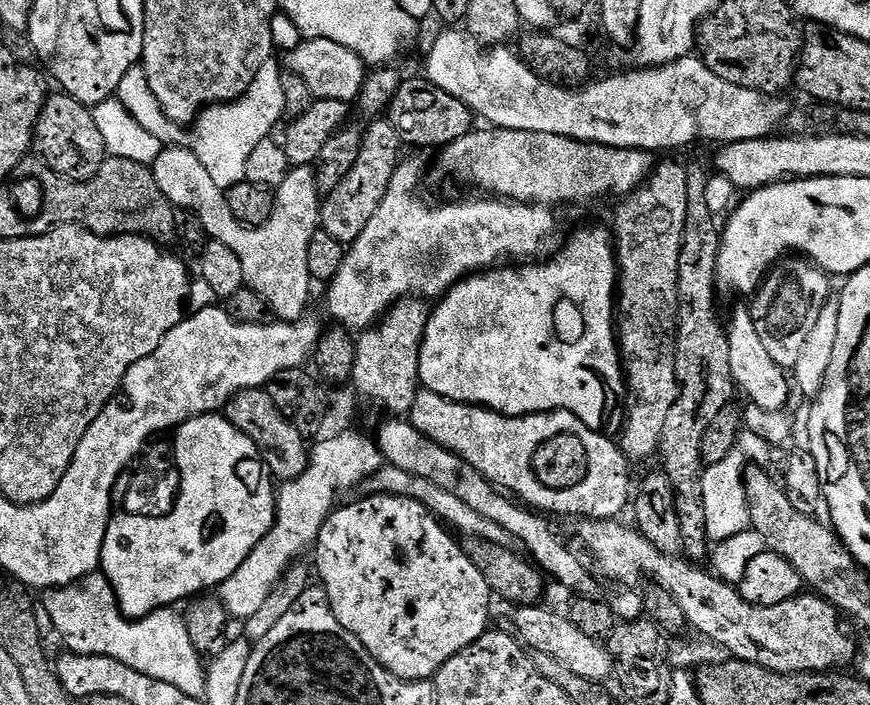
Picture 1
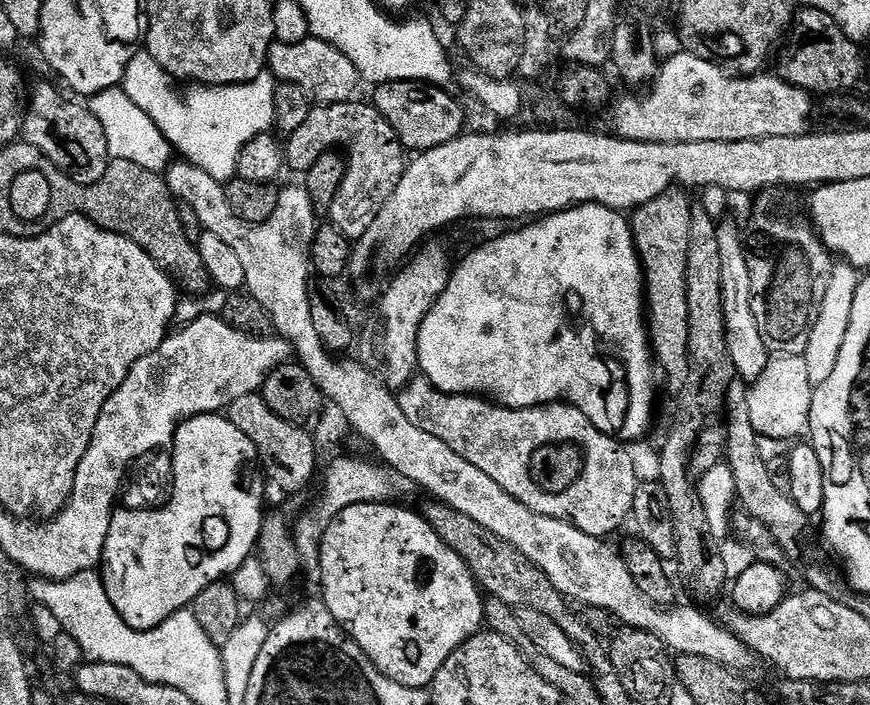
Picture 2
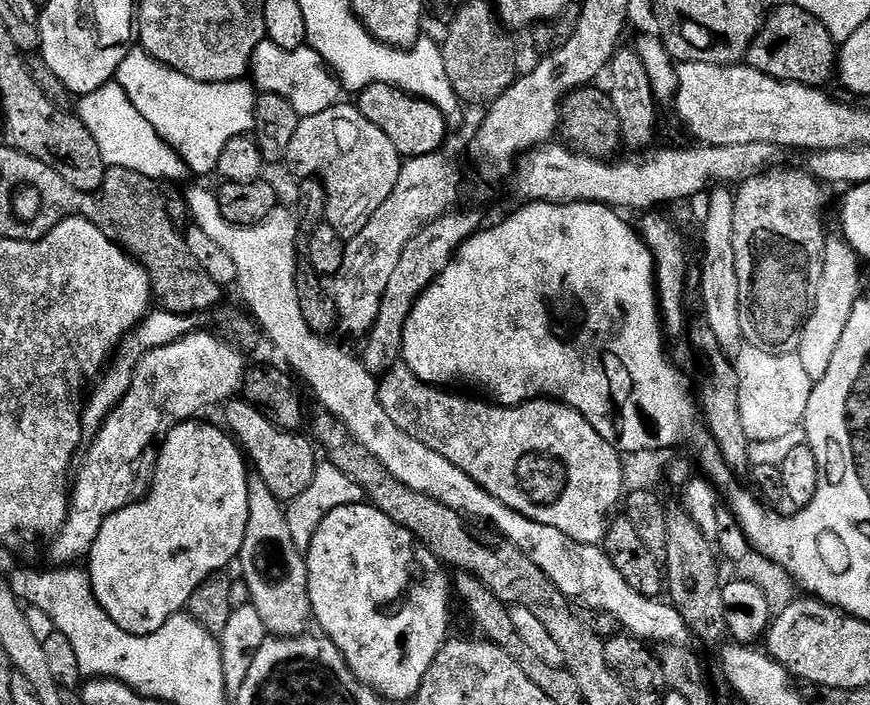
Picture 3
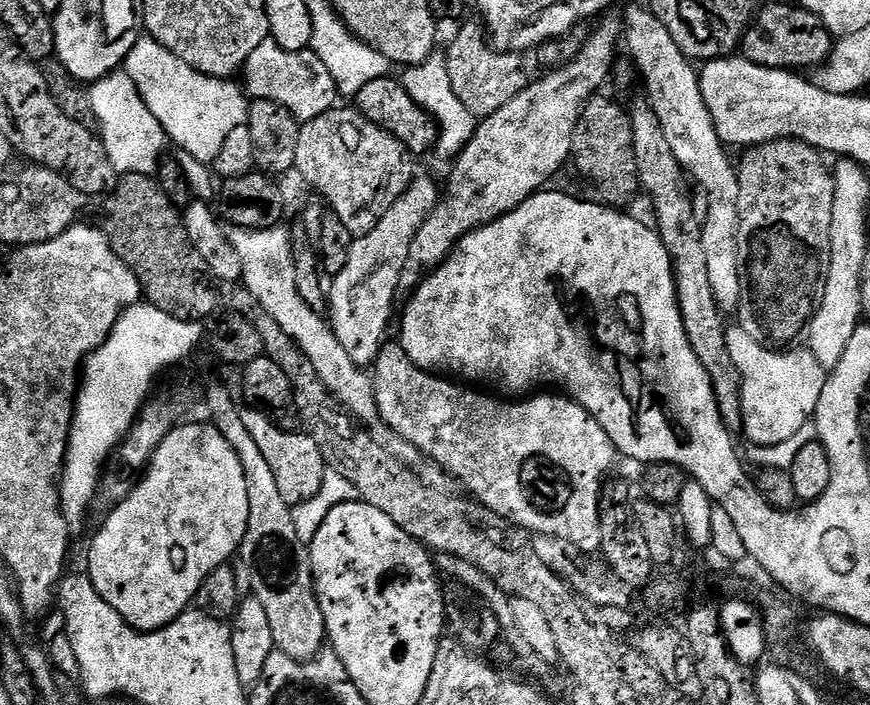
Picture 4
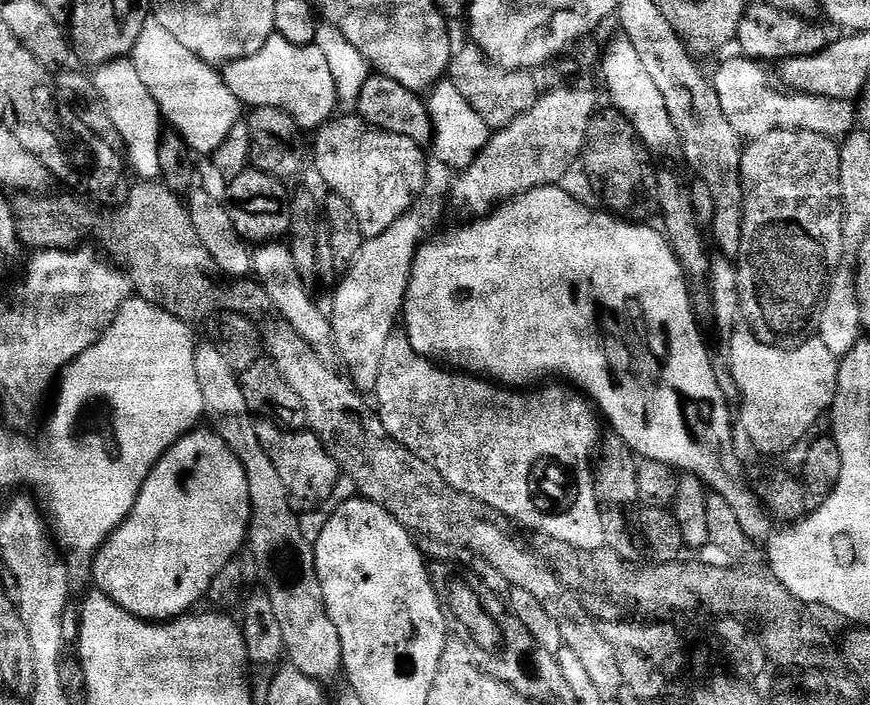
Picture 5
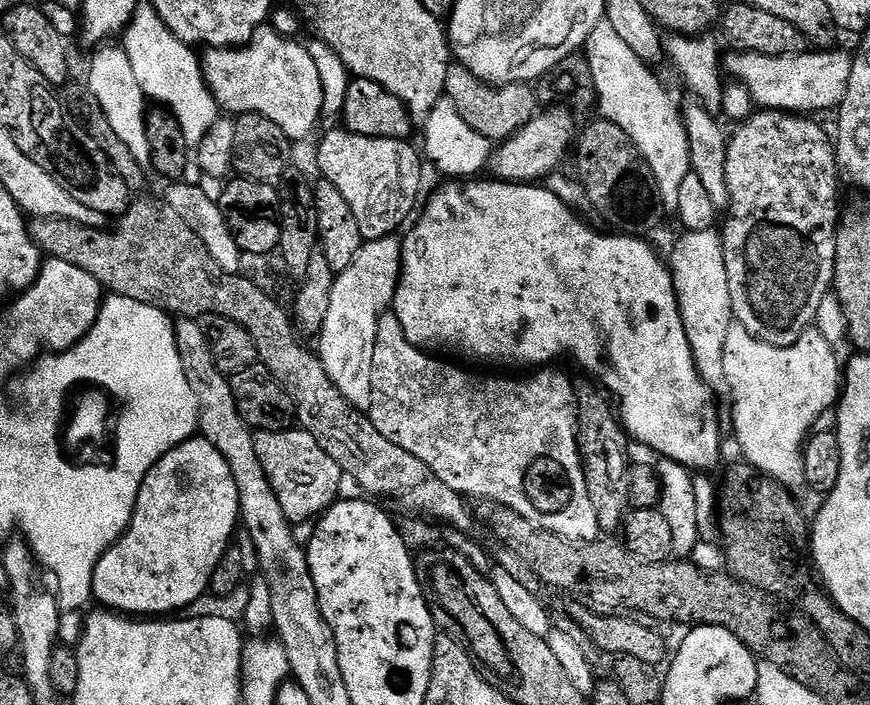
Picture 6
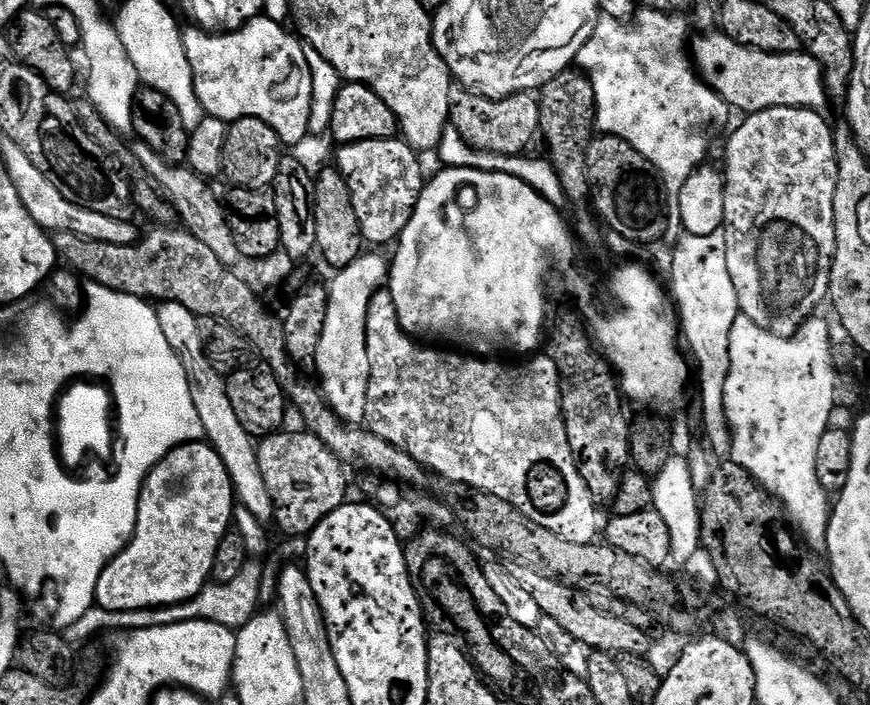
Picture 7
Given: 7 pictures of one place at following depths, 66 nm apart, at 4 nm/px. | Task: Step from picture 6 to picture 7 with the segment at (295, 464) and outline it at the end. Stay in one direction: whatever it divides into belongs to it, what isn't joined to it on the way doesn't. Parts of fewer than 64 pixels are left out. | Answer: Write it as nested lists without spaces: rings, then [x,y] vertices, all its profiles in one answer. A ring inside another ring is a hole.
[[[307,430],[300,432],[281,431],[263,437],[259,441],[256,457],[262,470],[262,478],[266,482],[266,490],[270,490],[272,507],[274,509],[274,524],[277,524],[288,536],[307,537],[334,510],[346,503],[344,496],[348,492],[348,480],[344,477],[345,465],[316,436]]]

